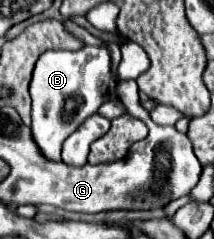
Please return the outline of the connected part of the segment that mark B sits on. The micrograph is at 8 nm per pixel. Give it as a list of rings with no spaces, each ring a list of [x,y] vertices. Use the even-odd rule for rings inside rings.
[[[106,47],[44,51],[36,61],[29,86],[31,130],[42,153],[50,155],[50,159],[60,159],[64,139],[84,123],[86,115],[92,115],[104,101],[115,98],[116,84],[111,74],[110,51]]]

